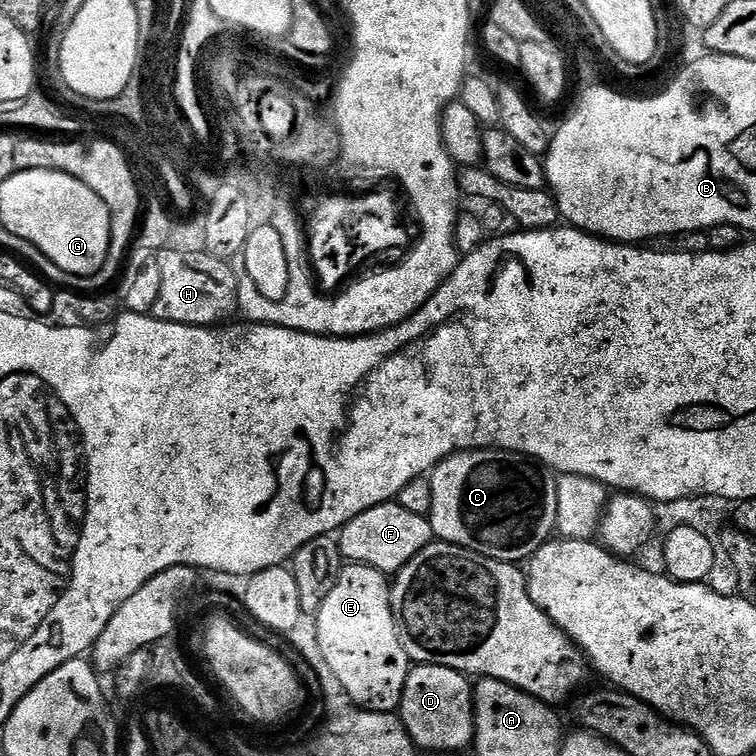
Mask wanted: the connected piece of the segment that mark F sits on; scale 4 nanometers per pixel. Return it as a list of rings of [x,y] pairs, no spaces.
[[[398,502],[379,504],[346,522],[339,529],[340,552],[345,561],[365,564],[385,574],[401,572],[427,544],[433,543],[431,519],[427,516],[410,514]]]

